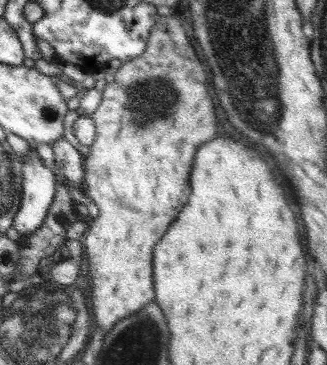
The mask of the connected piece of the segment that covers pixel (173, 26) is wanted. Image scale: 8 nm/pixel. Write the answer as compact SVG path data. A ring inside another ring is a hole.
M158 16L143 53L122 61L121 67L113 73L113 82L107 83L102 92L102 102L90 115L96 137L90 147L91 154L84 158L81 193L82 197L88 197L97 204L100 213L92 219L90 230L83 236L82 242L91 283L89 297L93 307L93 327L100 327L105 334L117 321L137 314L153 300L153 248L167 232L179 210L187 204L190 192L187 172L191 172L197 148L203 142L209 142L217 132L215 104L207 90L209 76L199 62L179 16L167 16L167 20L165 16Z

